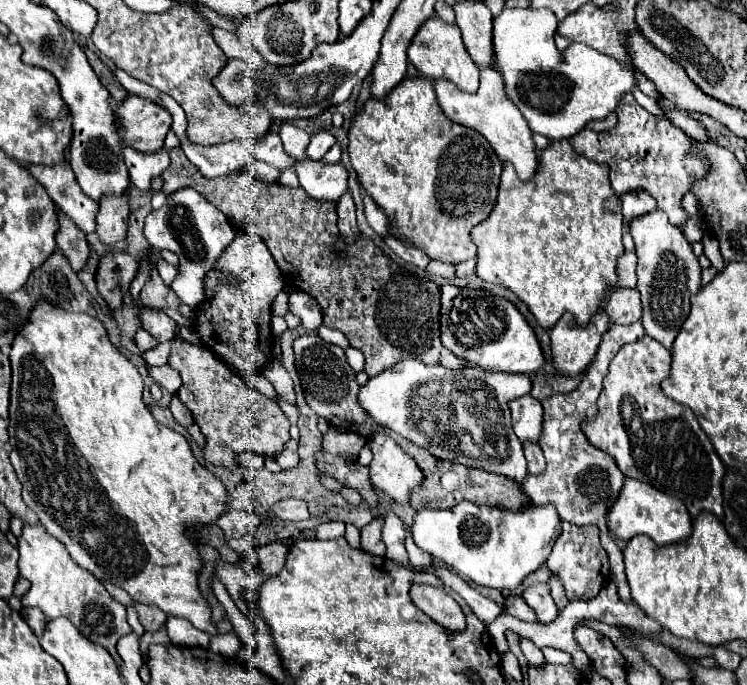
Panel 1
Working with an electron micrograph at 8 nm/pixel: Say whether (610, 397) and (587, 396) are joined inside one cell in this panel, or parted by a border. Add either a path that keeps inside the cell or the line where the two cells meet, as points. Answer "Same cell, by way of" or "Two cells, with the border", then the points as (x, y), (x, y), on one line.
Two cells, with the border (606, 452), (589, 442), (585, 431), (582, 429), (582, 423), (597, 417), (597, 400), (602, 392), (603, 380), (609, 373), (611, 360), (625, 345)

